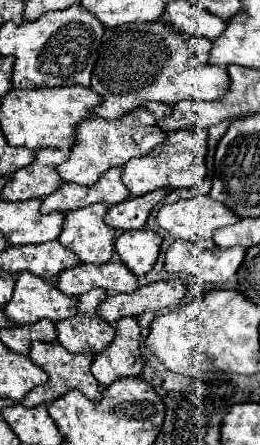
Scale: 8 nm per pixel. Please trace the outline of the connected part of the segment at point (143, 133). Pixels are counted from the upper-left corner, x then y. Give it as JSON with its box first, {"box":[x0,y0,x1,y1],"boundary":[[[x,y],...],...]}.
{"box":[59,101,169,185],"boundary":[[[151,101],[143,105],[143,109],[135,109],[135,113],[127,113],[121,119],[103,119],[95,115],[81,121],[77,125],[77,145],[71,149],[69,159],[59,165],[59,175],[69,183],[95,185],[111,167],[121,167],[133,157],[143,157],[151,153],[151,149],[155,149],[159,143],[163,143],[167,133],[157,123],[169,113],[169,105]]]}

